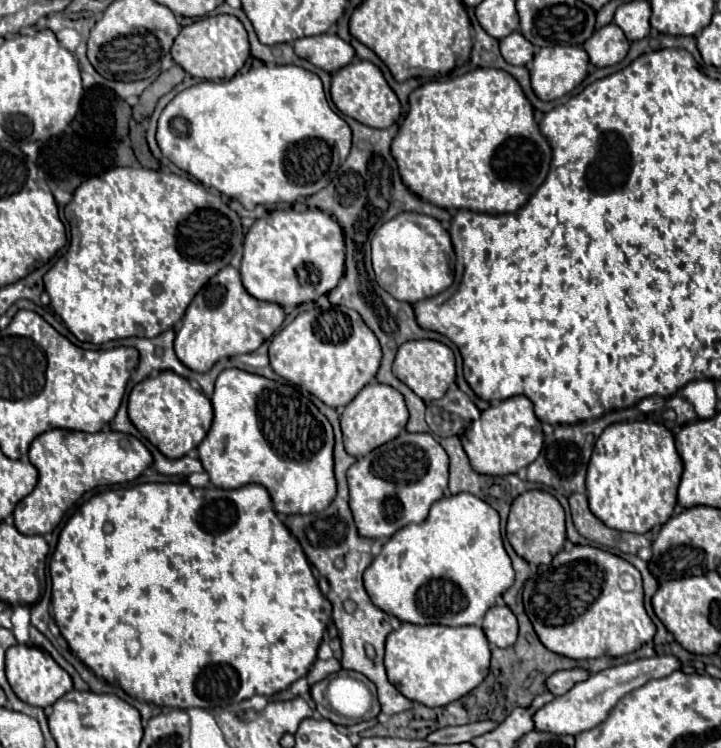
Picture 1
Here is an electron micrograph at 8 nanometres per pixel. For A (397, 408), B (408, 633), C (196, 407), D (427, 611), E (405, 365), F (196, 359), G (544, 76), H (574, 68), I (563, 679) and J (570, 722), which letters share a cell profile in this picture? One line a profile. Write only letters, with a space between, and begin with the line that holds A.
A
B
C
D
E
F
G H
I
J

